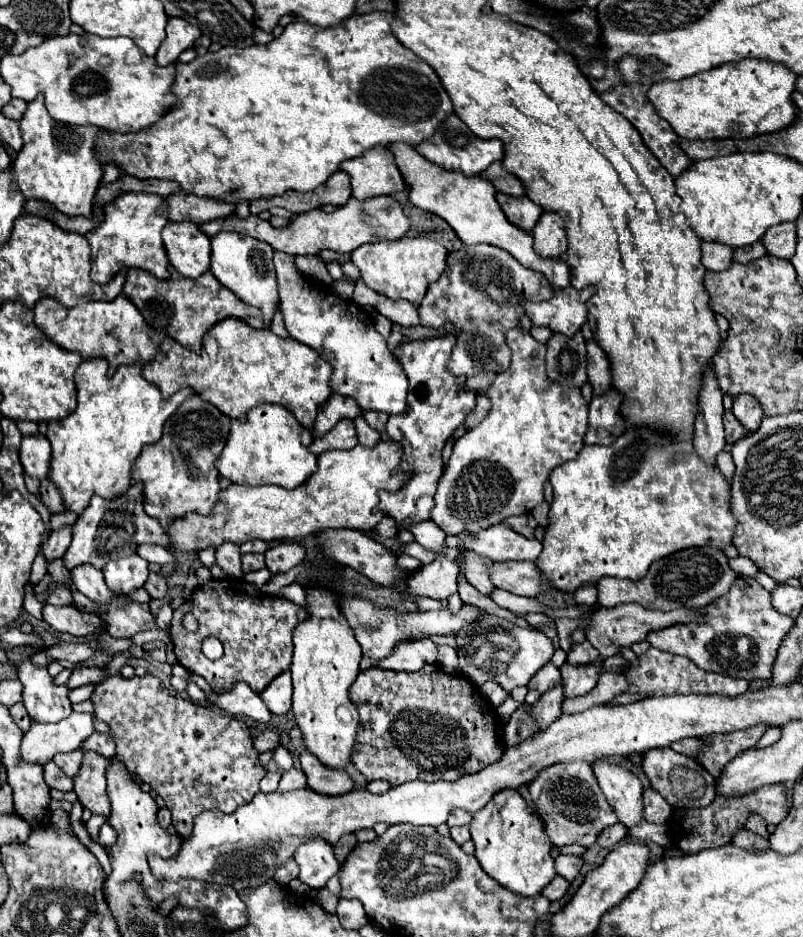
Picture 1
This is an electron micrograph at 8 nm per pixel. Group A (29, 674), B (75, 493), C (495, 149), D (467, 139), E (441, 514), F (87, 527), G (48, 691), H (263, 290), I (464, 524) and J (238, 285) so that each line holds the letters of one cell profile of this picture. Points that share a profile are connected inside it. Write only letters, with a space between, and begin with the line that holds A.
A G
B
C D
E I
F
H J

